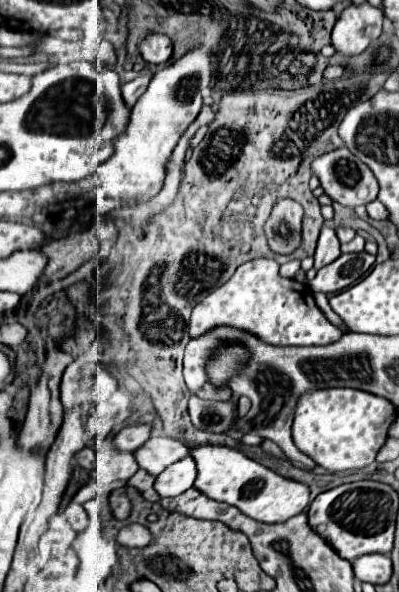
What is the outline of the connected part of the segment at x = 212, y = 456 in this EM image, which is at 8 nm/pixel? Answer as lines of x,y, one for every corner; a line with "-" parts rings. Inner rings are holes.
195,444
191,448
191,458
197,464
197,480
195,488
207,494
217,502
227,502
237,506
245,516
265,524
285,522
299,512
303,512
309,504
309,486
283,478
283,476
265,468
263,464
247,458
243,452
219,446
219,444

